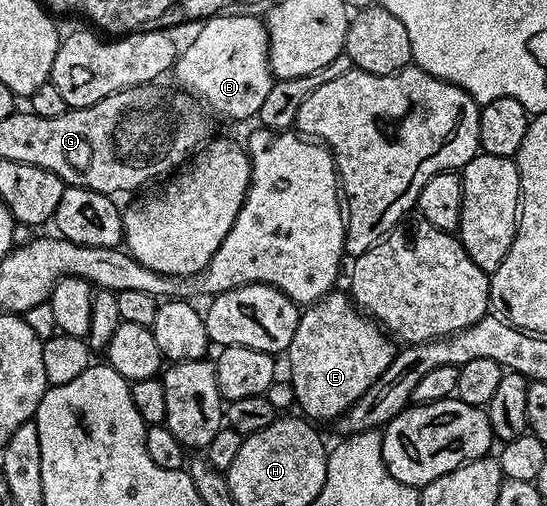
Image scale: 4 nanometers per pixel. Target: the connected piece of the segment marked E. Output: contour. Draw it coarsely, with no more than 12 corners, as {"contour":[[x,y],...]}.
{"contour":[[346,292],[300,312],[285,354],[304,418],[344,416],[396,342]]}

